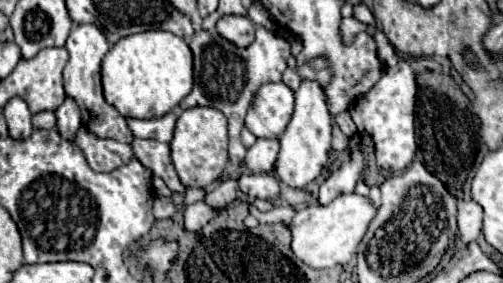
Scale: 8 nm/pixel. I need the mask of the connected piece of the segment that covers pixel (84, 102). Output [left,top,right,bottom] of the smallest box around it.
[64,24,134,144]

